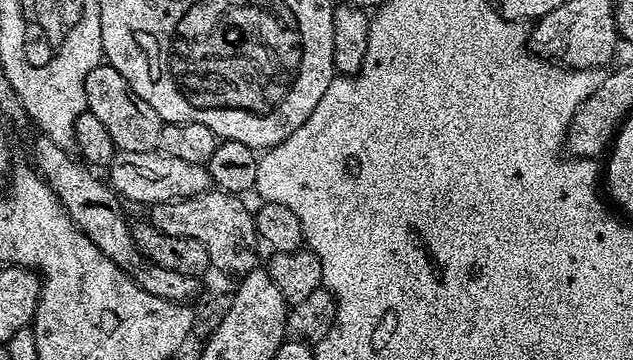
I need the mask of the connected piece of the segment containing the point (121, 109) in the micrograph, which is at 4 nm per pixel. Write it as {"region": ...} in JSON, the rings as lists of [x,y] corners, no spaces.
{"region":[[[100,63],[88,70],[85,74],[85,94],[87,95],[87,111],[96,115],[103,127],[107,127],[114,146],[122,153],[151,153],[157,149],[159,143],[159,131],[162,127],[162,119],[131,91],[127,79],[115,71],[107,63]]]}

